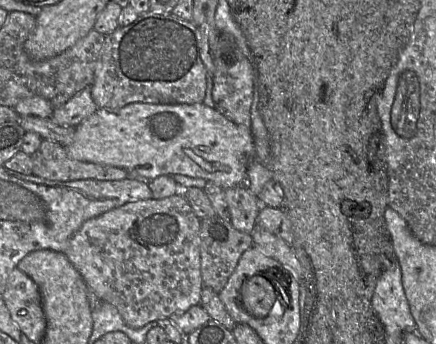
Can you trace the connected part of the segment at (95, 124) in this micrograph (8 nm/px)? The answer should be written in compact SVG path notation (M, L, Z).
M131 103L120 109L98 108L75 128L72 144L64 147L70 158L122 168L128 173L137 173L150 181L158 176L179 174L204 179L225 190L246 183L248 166L255 159L251 128L233 123L216 108L203 103Z

